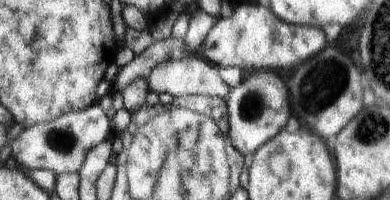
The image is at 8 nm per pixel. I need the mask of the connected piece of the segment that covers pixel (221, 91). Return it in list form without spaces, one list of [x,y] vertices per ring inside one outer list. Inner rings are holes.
[[[195,55],[157,64],[147,82],[149,92],[168,92],[173,97],[203,94],[226,101],[231,90],[216,65]]]

